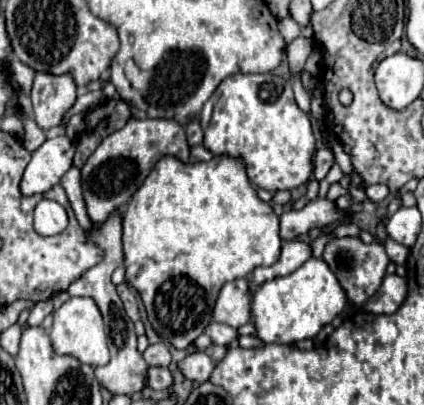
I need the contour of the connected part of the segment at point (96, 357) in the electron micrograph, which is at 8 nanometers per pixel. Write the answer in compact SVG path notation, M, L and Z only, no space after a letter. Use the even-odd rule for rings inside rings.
M89 296L69 298L59 310L55 310L49 336L51 336L55 352L71 354L83 364L101 366L101 364L107 364L107 360L109 360L109 346L107 346L107 336L105 336L105 328L103 328L103 316L101 316L95 300Z

